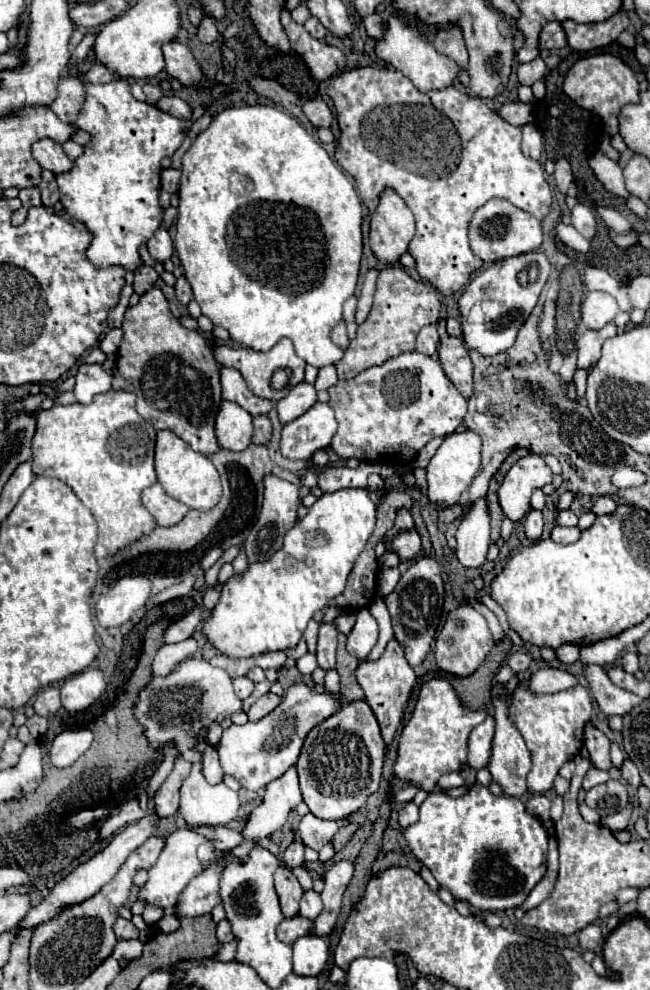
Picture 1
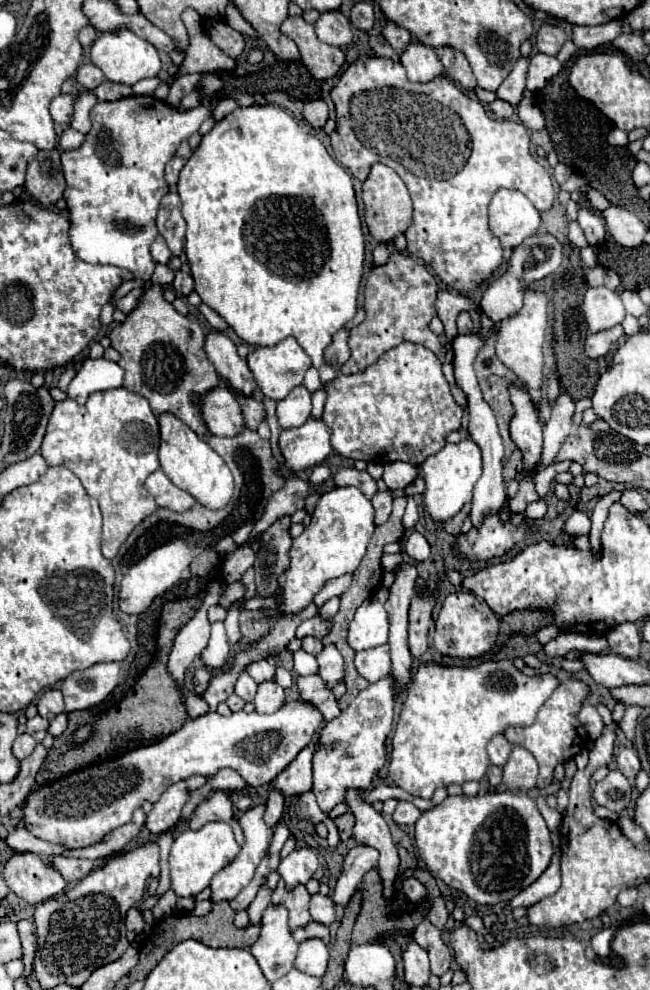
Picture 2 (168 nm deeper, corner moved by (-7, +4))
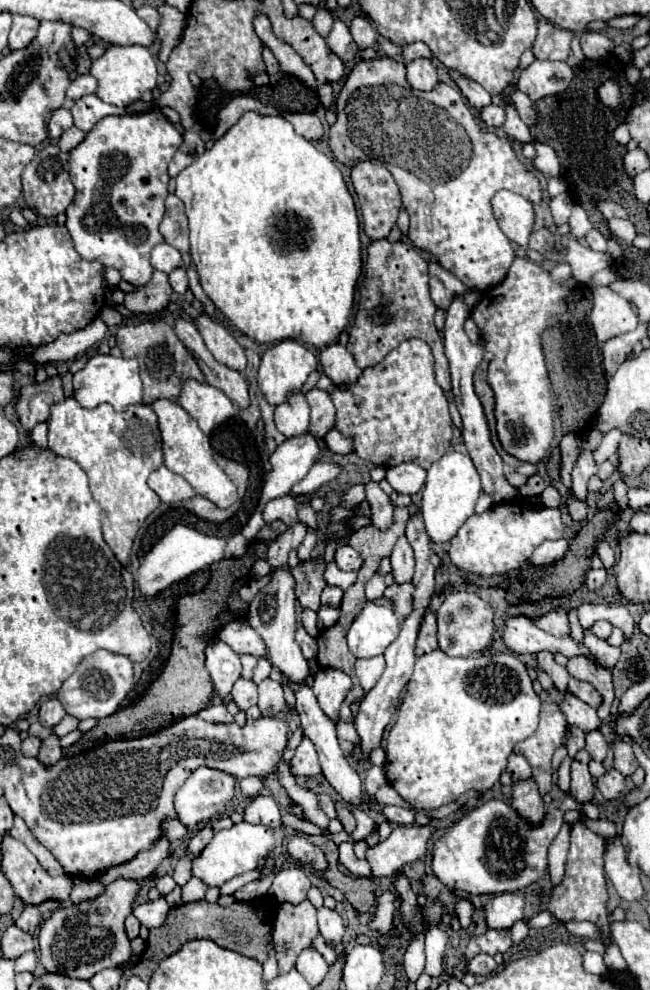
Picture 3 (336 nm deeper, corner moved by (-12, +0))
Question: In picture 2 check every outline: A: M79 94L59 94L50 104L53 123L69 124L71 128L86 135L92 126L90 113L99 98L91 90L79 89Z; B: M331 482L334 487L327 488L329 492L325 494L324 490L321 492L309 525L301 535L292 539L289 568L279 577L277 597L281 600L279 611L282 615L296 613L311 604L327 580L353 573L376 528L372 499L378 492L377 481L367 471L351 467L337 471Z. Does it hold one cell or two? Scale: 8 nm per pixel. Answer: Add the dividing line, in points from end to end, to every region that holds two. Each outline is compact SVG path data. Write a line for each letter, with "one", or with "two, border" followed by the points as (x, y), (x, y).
A: two, border (74, 94), (72, 109), (70, 124)
B: two, border (334, 487), (357, 487), (371, 501)

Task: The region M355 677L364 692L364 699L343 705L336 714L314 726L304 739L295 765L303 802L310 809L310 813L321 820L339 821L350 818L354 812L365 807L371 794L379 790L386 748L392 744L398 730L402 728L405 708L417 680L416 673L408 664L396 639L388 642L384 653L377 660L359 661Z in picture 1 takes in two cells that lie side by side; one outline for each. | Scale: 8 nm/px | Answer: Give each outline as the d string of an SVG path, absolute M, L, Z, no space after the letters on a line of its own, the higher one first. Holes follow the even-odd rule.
M396 639L386 645L384 653L377 660L359 661L355 671L356 681L364 692L365 702L370 706L380 727L385 747L392 744L398 730L402 728L405 708L416 685L416 673L405 658L404 651Z
M363 699L343 705L336 714L314 726L304 739L295 765L303 802L310 809L310 813L321 820L339 821L350 818L354 812L365 807L366 800L377 792L382 784L385 751L378 722L370 706Z

